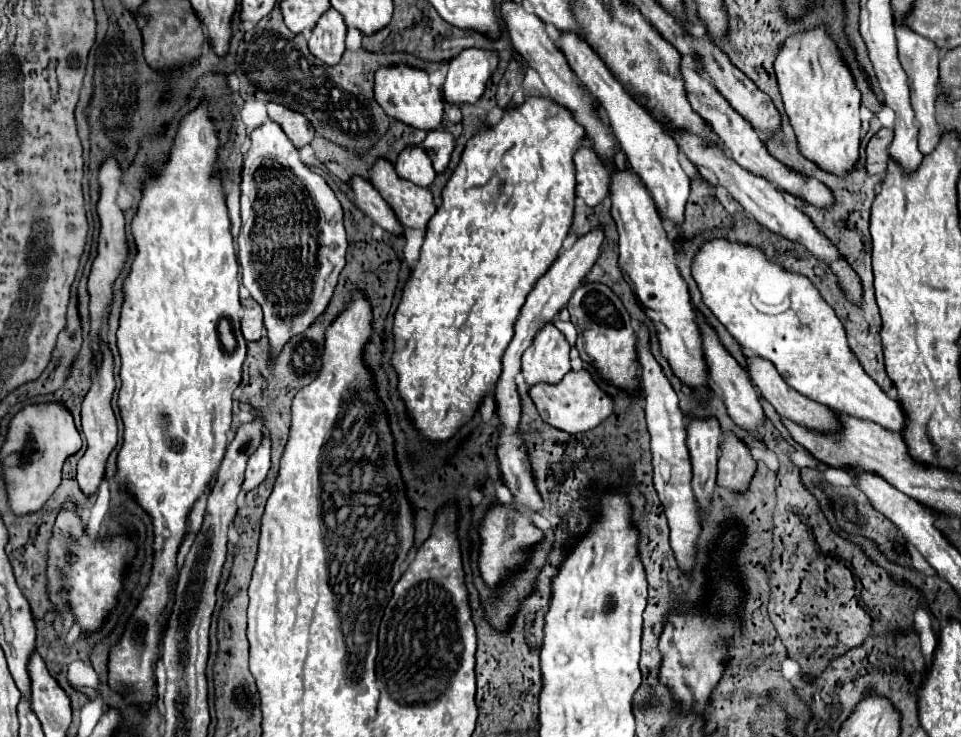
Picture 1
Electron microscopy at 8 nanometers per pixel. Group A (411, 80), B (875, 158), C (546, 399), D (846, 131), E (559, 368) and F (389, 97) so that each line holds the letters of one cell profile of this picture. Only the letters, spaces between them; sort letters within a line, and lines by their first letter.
A F
B
C
D
E

